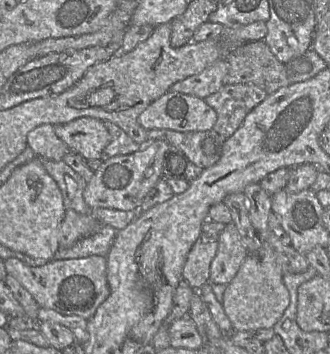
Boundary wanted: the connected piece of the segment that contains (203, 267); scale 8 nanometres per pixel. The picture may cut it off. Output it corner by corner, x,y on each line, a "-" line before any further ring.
199,238
188,253
182,271
182,278
194,290
209,282
210,266
218,250
218,241
204,241

